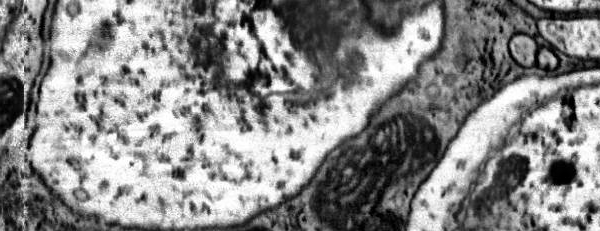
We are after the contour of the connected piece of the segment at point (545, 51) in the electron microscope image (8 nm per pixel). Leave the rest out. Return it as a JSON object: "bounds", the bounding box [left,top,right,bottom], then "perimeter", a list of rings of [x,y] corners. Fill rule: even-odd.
{"bounds":[537,46,559,70],"perimeter":[[[541,46],[541,48],[539,48],[539,52],[537,52],[537,64],[539,64],[541,68],[555,70],[555,68],[557,68],[557,64],[559,64],[559,58],[557,58],[549,48]]]}

